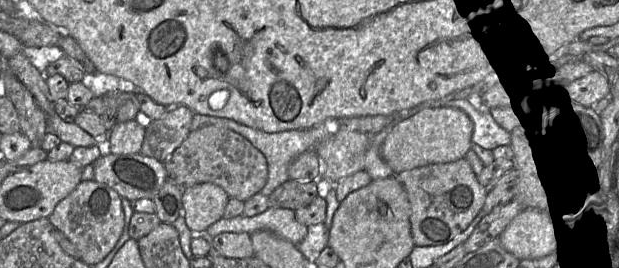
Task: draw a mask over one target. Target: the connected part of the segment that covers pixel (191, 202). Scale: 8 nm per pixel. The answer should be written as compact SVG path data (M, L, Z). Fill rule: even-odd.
M201 183L184 189L183 211L188 228L203 232L224 216L229 196L214 183Z

